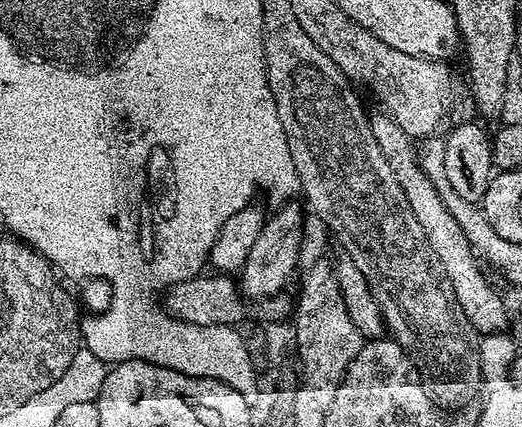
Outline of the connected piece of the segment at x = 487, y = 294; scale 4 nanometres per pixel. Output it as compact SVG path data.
M377 113L369 115L372 136L376 136L376 144L380 144L380 152L384 152L396 176L396 184L404 188L408 208L412 208L412 216L416 216L416 220L420 220L420 228L424 228L424 240L428 240L432 252L436 252L440 264L444 264L444 272L448 272L448 280L452 280L452 292L456 292L456 300L460 300L464 316L468 316L474 329L481 335L505 331L506 306L482 275L483 267L475 252L470 249L468 236L464 236L460 224L456 224L456 216L452 216L452 212L444 208L444 200L440 200L440 194L436 192L432 180L428 180L416 151L415 139L410 138L408 132L404 132L404 128L400 128L400 124L396 124L390 114Z

